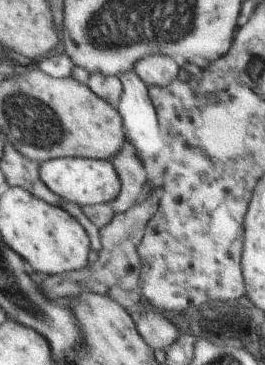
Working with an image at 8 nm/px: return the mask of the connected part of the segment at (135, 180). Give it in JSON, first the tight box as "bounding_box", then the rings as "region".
{"bounding_box":[110,137,146,212],"region":[[[125,137],[120,151],[111,159],[120,176],[121,192],[110,203],[116,212],[125,212],[142,197],[142,185],[146,181],[146,171],[141,164],[137,151],[129,139]]]}

